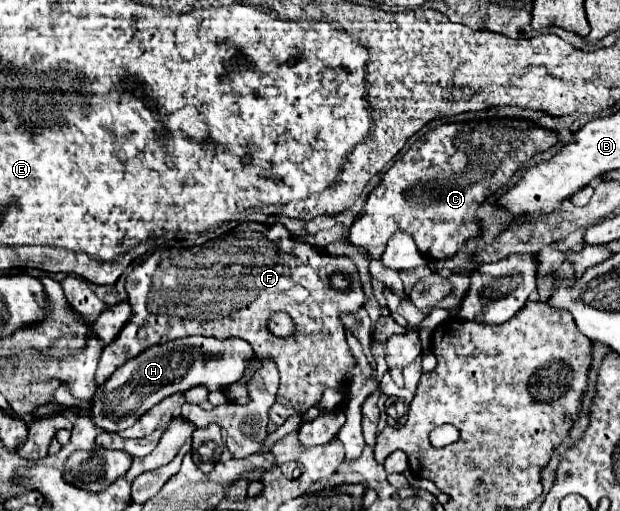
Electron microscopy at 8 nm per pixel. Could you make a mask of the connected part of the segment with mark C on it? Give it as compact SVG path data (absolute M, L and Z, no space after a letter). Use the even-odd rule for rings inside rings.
M481 120L481 122L461 122L443 124L429 130L419 138L385 174L381 186L371 190L367 198L367 212L359 216L349 232L349 242L361 248L369 258L379 258L387 246L393 232L409 232L423 256L433 260L451 258L469 238L479 236L481 228L475 224L473 216L487 200L497 184L507 184L511 176L523 166L531 156L549 150L557 144L557 132L549 132L525 120Z

